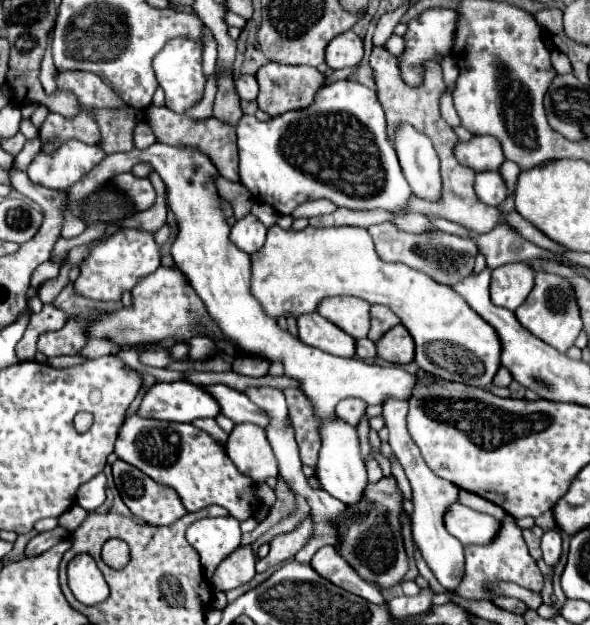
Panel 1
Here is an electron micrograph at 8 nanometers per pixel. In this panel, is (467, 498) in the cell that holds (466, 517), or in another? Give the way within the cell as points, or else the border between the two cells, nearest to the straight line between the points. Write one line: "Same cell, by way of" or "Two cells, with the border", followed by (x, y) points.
Two cells, with the border (457, 501), (478, 512), (490, 514), (496, 520), (501, 521)

